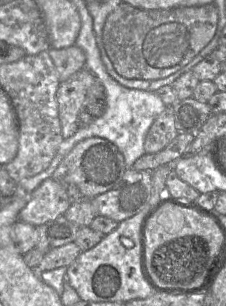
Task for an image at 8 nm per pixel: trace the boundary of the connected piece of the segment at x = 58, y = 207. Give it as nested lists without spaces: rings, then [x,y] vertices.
[[[50,177],[30,194],[28,203],[19,213],[19,220],[40,226],[64,215],[69,207],[66,185]]]

